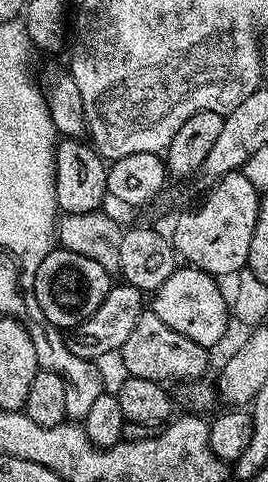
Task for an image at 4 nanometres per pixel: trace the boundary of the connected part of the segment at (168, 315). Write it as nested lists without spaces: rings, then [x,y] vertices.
[[[190,265],[176,266],[175,272],[165,280],[165,285],[161,285],[153,292],[150,300],[150,310],[154,311],[169,329],[177,329],[189,341],[197,341],[197,345],[208,349],[227,331],[227,319],[229,323],[229,299],[218,287],[216,276],[205,273],[201,269]]]

